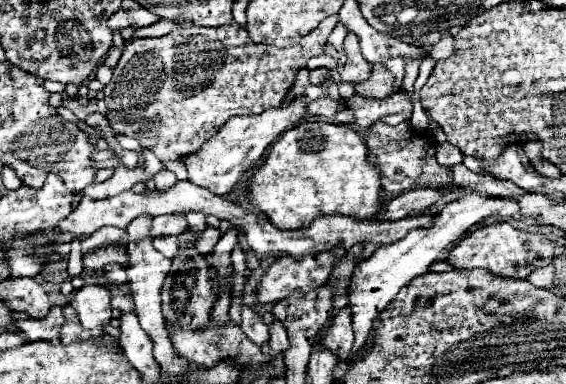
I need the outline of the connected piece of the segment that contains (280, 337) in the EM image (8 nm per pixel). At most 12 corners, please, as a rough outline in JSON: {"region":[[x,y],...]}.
{"region":[[280,321],[270,327],[270,357],[278,357],[290,343]]}

